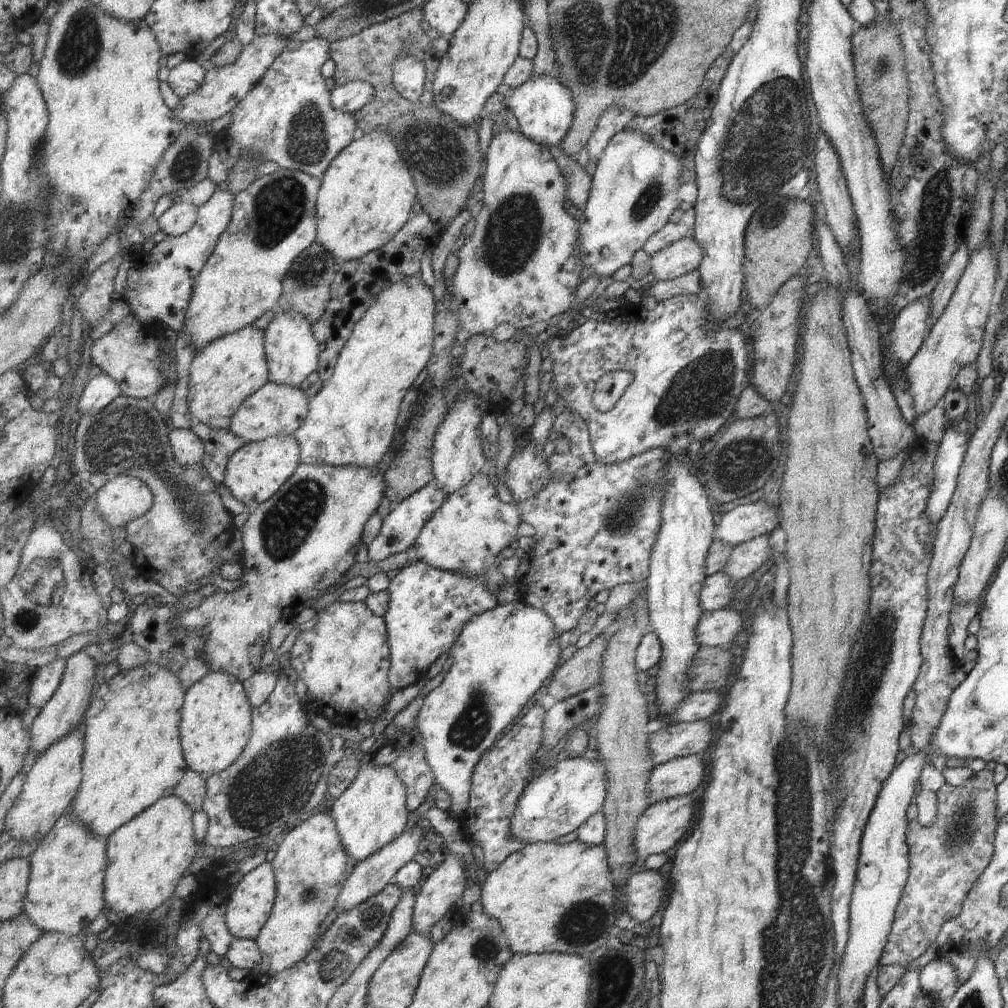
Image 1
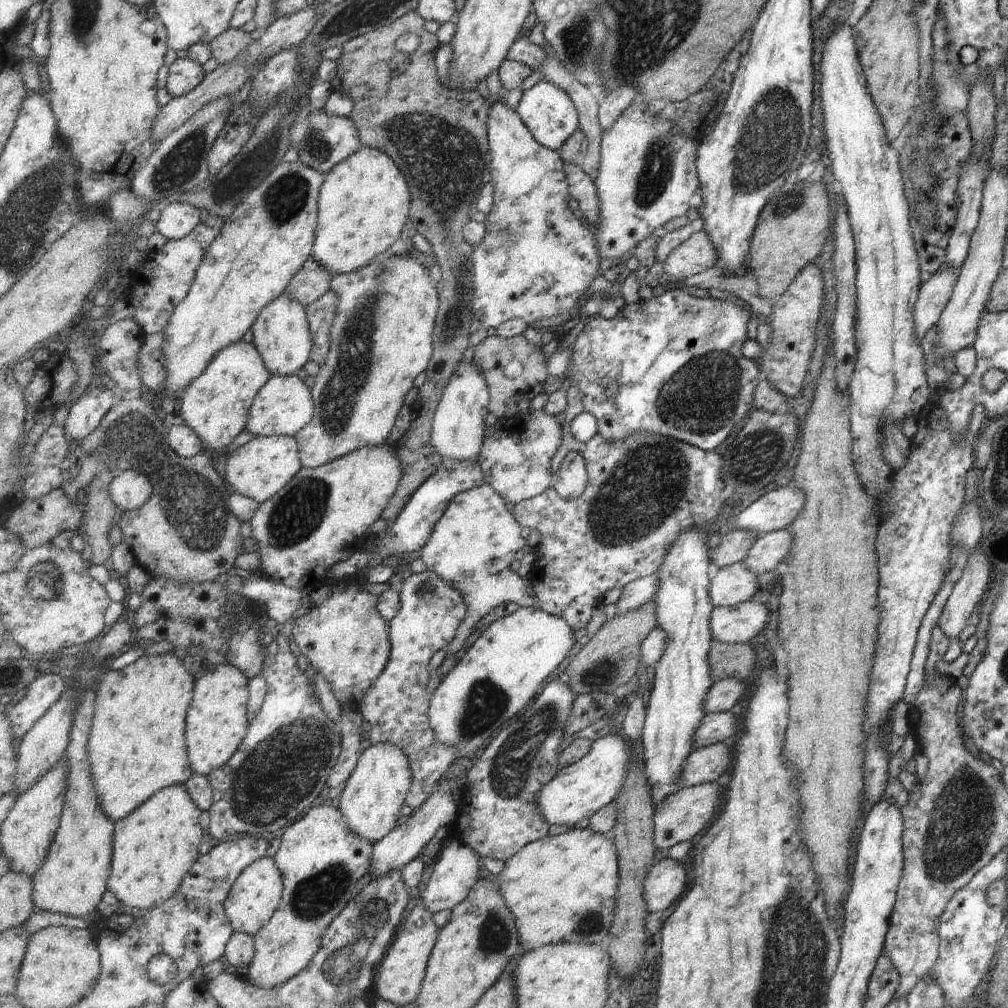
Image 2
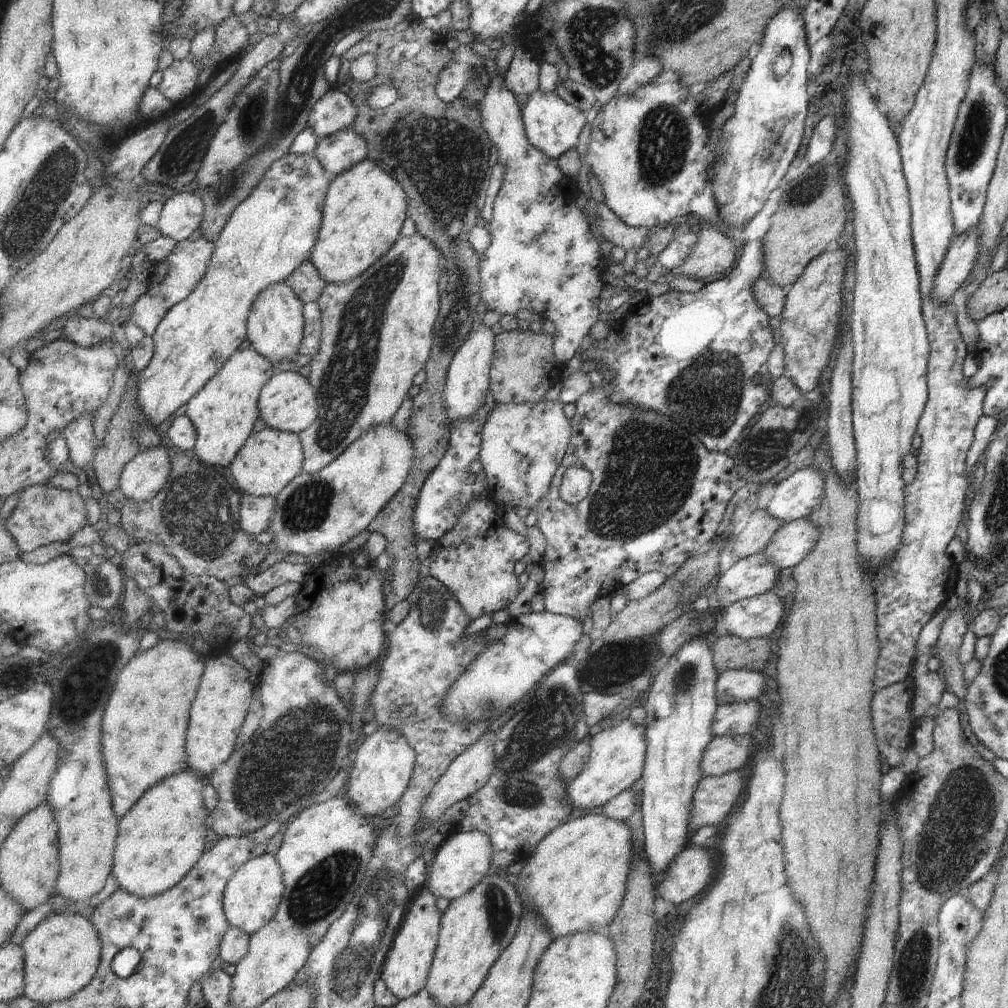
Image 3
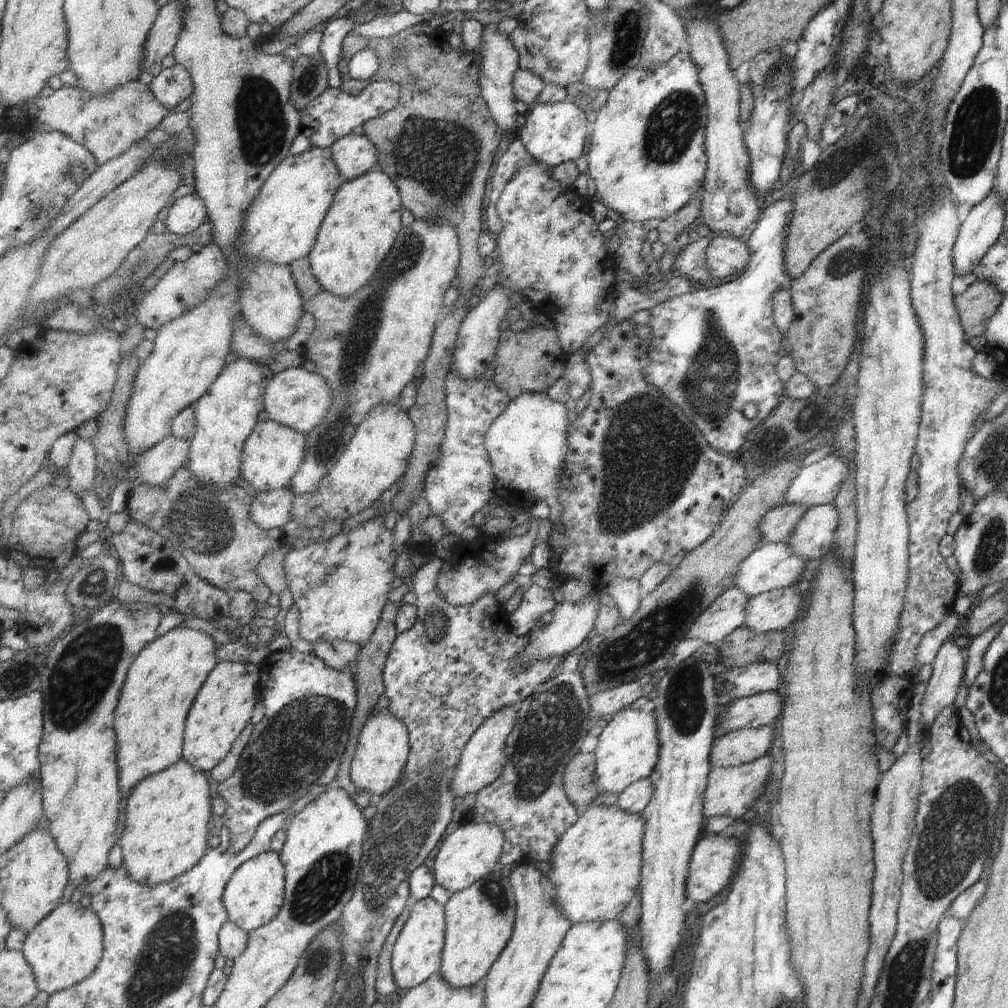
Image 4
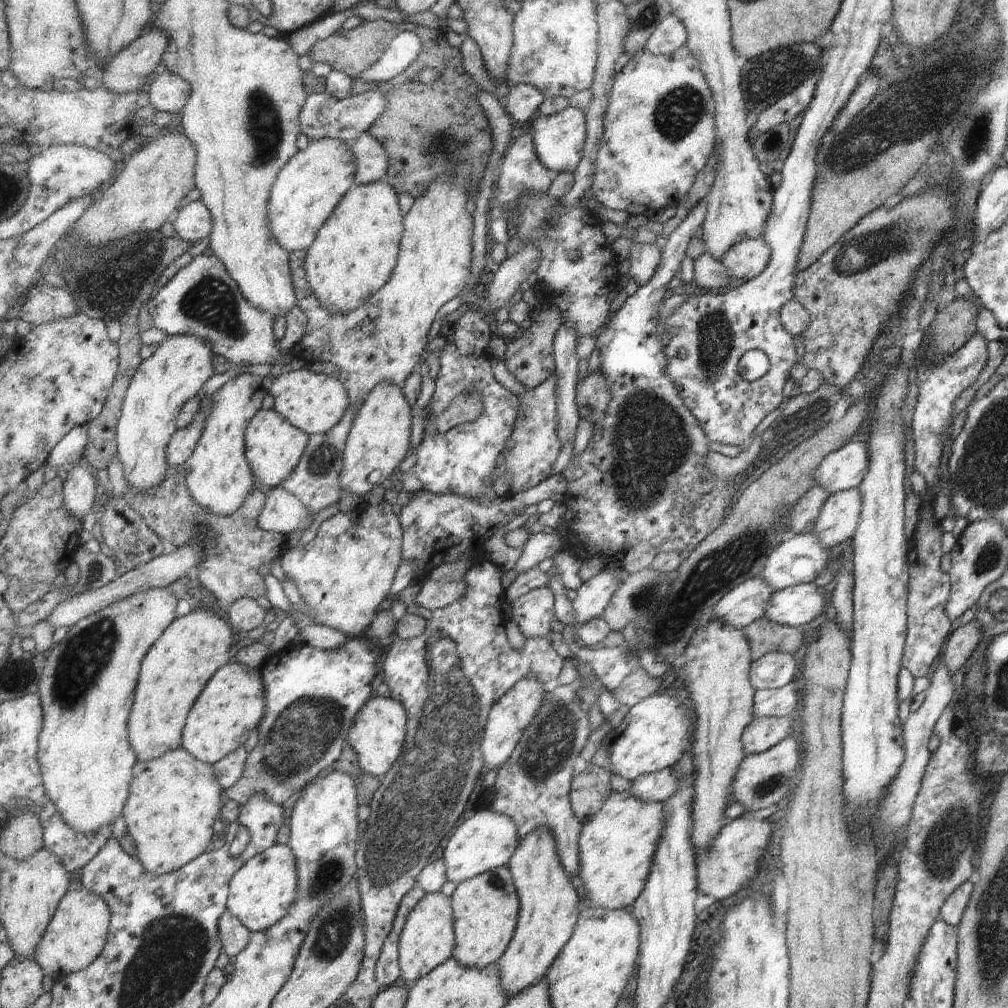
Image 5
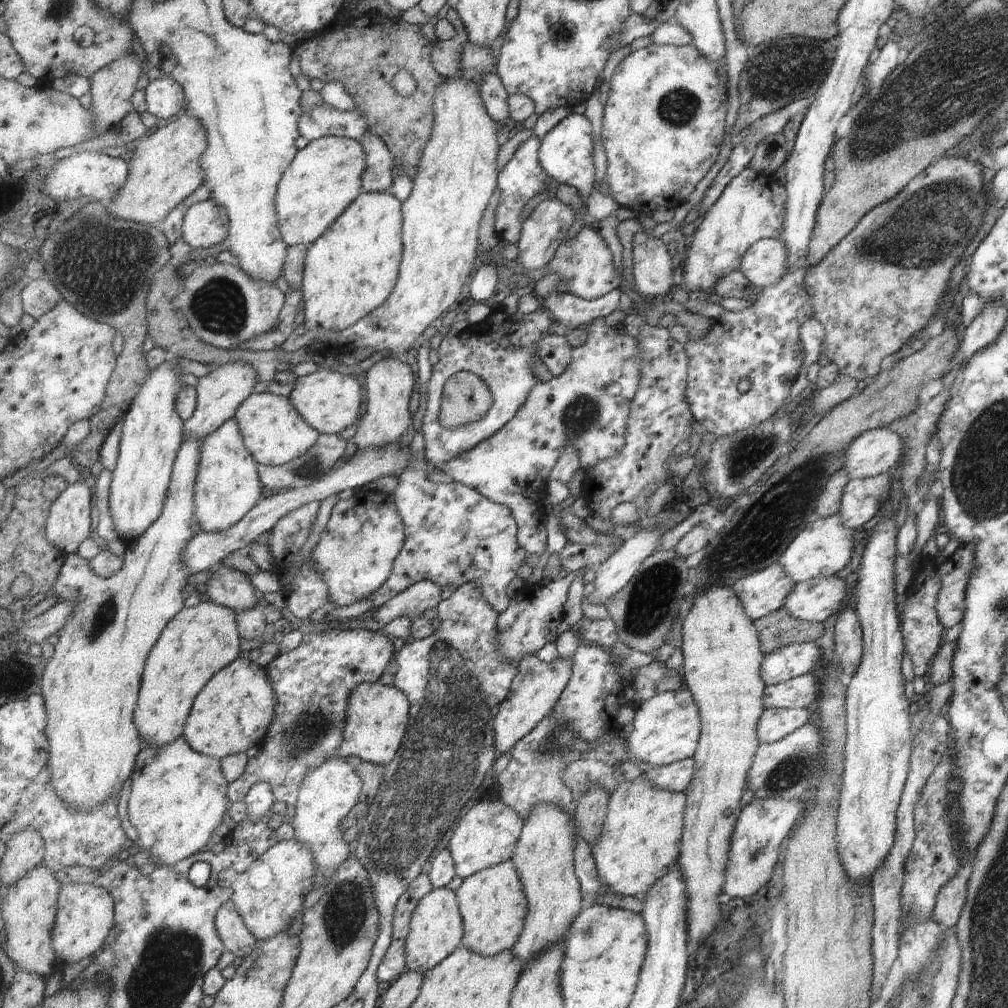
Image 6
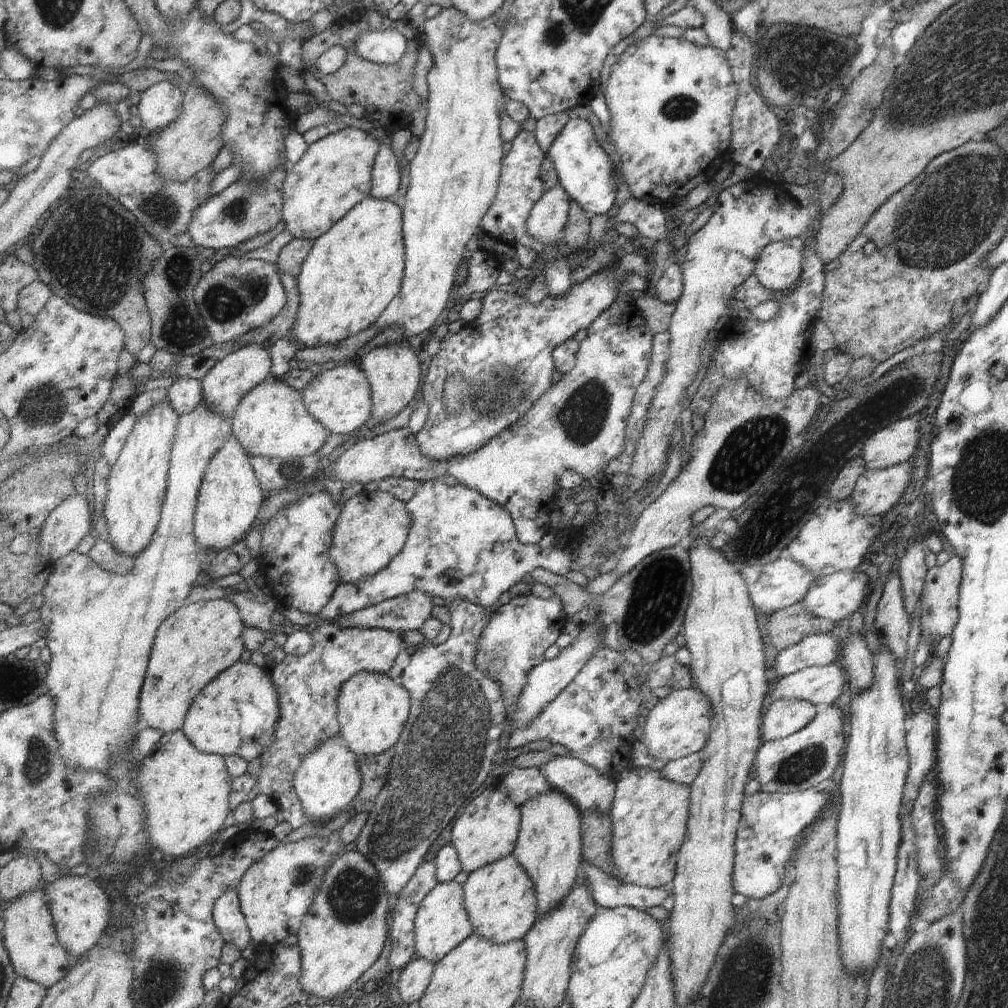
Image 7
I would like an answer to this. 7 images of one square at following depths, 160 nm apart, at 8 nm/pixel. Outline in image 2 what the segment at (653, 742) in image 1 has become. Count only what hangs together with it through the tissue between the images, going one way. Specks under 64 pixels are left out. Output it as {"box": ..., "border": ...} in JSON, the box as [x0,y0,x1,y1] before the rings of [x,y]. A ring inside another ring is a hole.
{"box":[695,711,738,749],"border":[[[738,711],[707,713],[696,732],[695,749],[725,743],[737,734]]]}

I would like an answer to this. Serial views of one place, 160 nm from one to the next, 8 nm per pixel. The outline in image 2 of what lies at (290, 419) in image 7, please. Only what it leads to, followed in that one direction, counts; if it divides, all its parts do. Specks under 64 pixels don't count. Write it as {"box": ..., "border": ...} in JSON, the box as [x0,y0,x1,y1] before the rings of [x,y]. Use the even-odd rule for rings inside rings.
{"box":[226,435,302,503],"border":[[[289,435],[256,436],[236,448],[226,462],[226,478],[233,491],[264,503],[283,490],[302,469],[300,444]]]}

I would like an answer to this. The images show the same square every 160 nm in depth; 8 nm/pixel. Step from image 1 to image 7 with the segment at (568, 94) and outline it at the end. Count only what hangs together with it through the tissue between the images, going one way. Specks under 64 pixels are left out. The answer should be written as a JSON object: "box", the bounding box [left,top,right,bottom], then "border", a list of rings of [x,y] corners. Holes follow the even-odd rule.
{"box":[547,118,617,215],"border":[[[571,118],[553,143],[547,156],[555,164],[558,176],[558,183],[565,188],[572,200],[576,200],[590,215],[607,214],[615,206],[615,196],[617,196],[617,187],[615,182],[615,168],[605,153],[605,150],[599,145],[597,136],[593,132],[593,126],[587,119]]]}

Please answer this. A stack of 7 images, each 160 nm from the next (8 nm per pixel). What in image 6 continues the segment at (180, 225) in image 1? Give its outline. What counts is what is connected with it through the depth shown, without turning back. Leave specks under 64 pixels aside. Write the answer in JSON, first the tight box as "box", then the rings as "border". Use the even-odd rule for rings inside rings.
{"box":[182,199,230,248],"border":[[[215,199],[199,201],[186,209],[182,238],[193,248],[211,248],[229,238],[230,218],[227,209]]]}

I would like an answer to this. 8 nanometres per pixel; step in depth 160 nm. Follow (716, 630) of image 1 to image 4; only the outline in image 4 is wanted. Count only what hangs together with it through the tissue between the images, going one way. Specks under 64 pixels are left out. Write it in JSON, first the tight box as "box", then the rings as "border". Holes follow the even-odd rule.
{"box":[745,586,799,634],"border":[[[794,586],[774,589],[747,598],[745,602],[745,628],[756,634],[783,631],[799,608],[799,596]]]}

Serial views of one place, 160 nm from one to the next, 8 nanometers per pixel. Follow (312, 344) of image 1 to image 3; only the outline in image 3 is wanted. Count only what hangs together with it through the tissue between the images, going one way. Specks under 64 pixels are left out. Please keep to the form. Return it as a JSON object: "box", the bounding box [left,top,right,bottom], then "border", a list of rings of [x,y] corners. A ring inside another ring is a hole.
{"box":[248,281,305,362],"border":[[[286,281],[272,284],[256,298],[248,318],[248,340],[251,348],[256,349],[272,362],[277,360],[295,360],[304,342],[305,302],[286,283]]]}

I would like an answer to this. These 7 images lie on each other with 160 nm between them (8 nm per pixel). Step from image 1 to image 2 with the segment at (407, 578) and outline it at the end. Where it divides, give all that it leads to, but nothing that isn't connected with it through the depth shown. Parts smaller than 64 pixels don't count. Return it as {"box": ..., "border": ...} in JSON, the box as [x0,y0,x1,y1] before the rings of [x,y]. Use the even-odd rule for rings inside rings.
{"box":[360,571,468,808],"border":[[[435,571],[413,573],[400,589],[401,610],[390,623],[392,654],[379,680],[360,700],[364,720],[371,725],[366,736],[372,744],[391,743],[401,748],[412,765],[412,787],[406,805],[421,808],[440,785],[458,758],[456,746],[437,740],[428,712],[435,692],[429,692],[431,660],[441,648],[449,648],[468,614],[464,596]]]}

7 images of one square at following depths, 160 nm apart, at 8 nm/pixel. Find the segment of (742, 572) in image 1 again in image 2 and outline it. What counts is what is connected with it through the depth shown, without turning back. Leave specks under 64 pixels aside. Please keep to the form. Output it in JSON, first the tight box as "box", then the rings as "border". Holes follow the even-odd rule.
{"box":[745,529,791,575],"border":[[[785,529],[757,536],[754,545],[745,555],[745,566],[756,575],[773,571],[773,568],[787,558],[791,548],[791,534]]]}

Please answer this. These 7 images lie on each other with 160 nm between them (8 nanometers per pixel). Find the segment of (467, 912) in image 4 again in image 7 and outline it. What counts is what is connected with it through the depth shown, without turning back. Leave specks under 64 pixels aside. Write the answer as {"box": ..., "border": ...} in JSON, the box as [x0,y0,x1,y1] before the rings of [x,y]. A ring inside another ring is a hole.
{"box":[463,854,539,944],"border":[[[514,854],[473,871],[463,885],[475,933],[486,939],[501,944],[523,940],[539,918],[536,884]]]}

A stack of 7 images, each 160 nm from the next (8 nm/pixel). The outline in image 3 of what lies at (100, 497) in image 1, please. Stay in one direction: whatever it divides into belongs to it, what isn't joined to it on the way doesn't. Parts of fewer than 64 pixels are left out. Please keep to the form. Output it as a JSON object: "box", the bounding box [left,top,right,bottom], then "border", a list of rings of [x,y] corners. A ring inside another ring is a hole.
{"box":[120,447,172,501],"border":[[[151,447],[142,450],[125,467],[120,489],[129,500],[148,501],[165,488],[171,473],[172,456],[169,448]]]}

